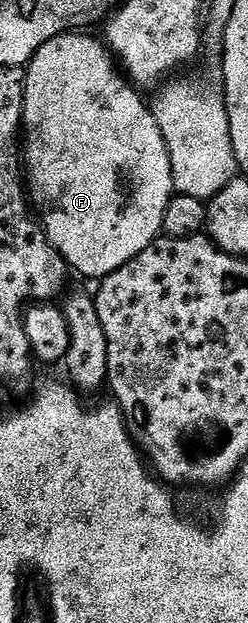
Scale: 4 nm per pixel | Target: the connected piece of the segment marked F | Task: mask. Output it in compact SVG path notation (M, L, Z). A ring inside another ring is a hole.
M86 32L57 34L48 44L35 52L25 67L26 87L22 105L22 129L24 135L24 182L28 187L28 198L33 209L42 213L40 225L46 232L46 239L66 261L67 267L86 278L101 280L116 272L124 264L131 262L144 248L148 248L163 233L166 224L166 209L176 191L172 180L172 160L168 156L168 144L164 144L164 132L156 124L156 116L141 93L128 81L125 73L116 65L116 59L101 41L98 42Z

